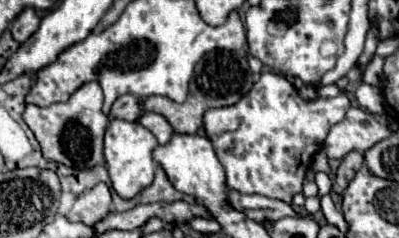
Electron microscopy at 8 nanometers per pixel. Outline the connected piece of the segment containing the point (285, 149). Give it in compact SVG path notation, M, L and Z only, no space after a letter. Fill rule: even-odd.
M268 71L260 75L250 93L236 105L208 109L204 115L204 131L208 137L220 133L212 137L212 145L226 171L228 189L240 193L262 193L290 203L292 197L302 191L314 151L322 149L328 129L344 119L348 107L350 101L344 93L338 97L304 101L286 77ZM234 125L238 125L238 129L234 129ZM222 129L234 131L222 133Z

